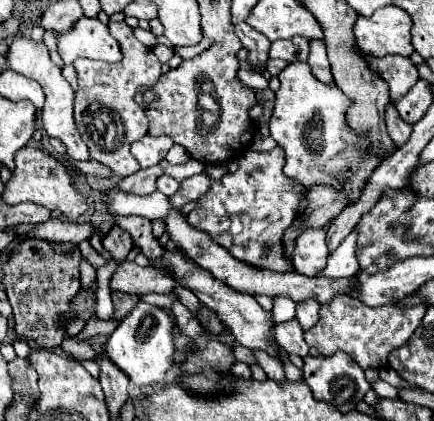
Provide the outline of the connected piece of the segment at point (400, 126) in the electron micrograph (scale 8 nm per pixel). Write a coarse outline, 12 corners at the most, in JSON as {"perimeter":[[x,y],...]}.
{"perimeter":[[392,105],[386,107],[386,127],[396,145],[404,145],[412,125],[400,119]]}

